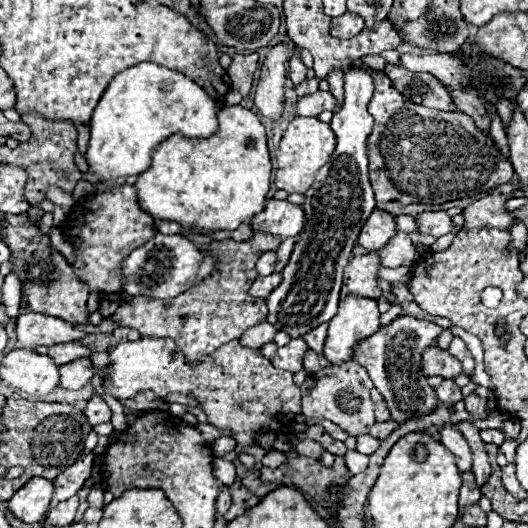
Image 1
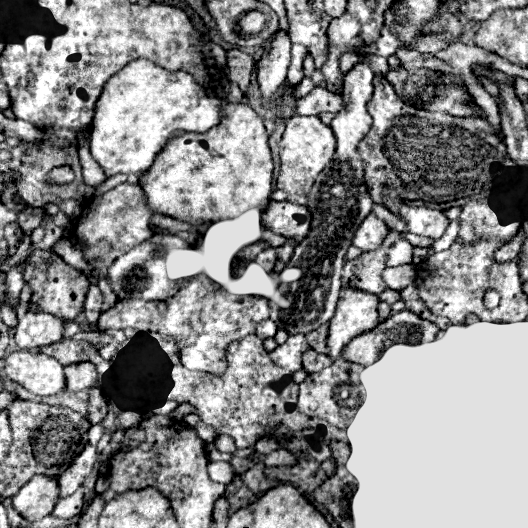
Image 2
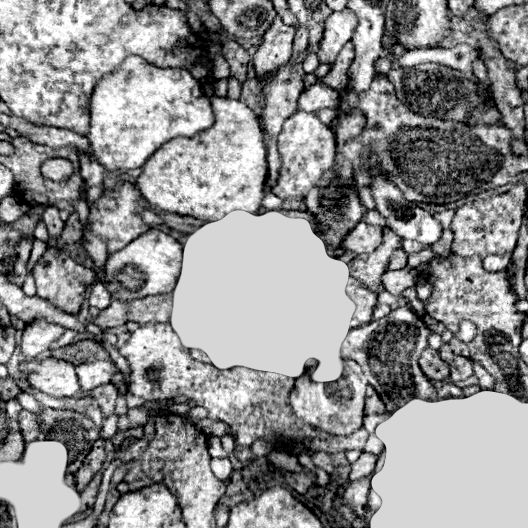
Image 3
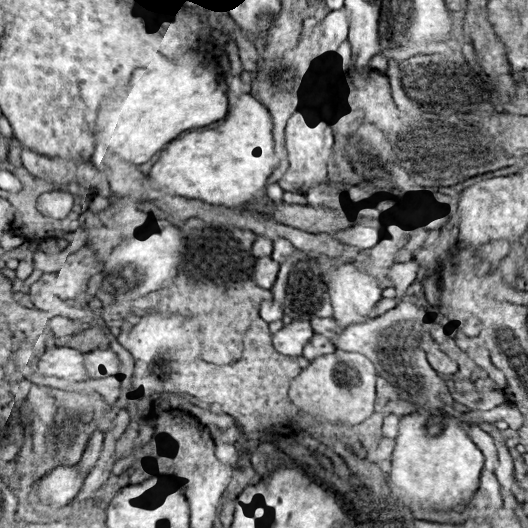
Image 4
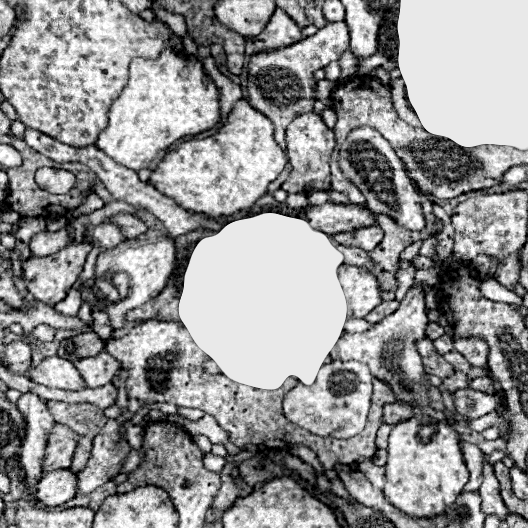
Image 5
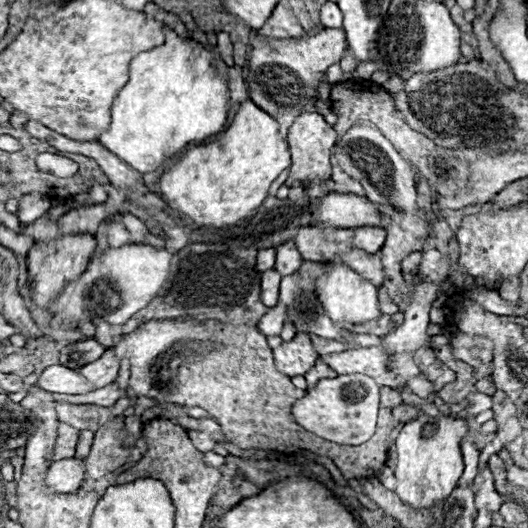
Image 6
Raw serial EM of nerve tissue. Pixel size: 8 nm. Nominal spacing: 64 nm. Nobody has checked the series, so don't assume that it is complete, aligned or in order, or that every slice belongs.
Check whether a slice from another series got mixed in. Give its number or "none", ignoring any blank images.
none

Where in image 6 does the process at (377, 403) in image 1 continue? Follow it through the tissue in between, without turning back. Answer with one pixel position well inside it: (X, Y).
(391, 399)

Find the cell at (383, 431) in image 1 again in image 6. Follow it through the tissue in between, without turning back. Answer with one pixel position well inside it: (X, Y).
(405, 412)

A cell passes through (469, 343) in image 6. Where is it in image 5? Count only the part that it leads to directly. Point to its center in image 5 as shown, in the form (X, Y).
(476, 350)

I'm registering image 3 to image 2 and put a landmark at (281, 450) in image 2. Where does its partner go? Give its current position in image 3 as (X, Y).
(278, 452)

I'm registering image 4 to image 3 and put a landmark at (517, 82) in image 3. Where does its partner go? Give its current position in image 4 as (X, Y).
(512, 72)

